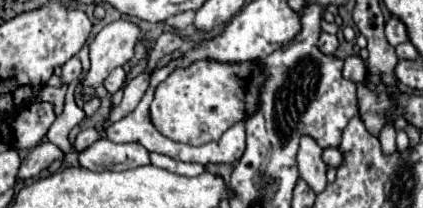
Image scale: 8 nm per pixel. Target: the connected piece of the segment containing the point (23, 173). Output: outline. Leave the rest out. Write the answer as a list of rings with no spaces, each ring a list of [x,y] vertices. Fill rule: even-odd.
[[[43,141],[39,143],[35,149],[29,151],[29,155],[23,159],[21,163],[21,169],[17,173],[17,181],[23,183],[25,179],[31,179],[31,177],[37,177],[43,169],[47,169],[55,159],[63,159],[65,155],[59,151],[57,145],[49,143],[49,141]]]

